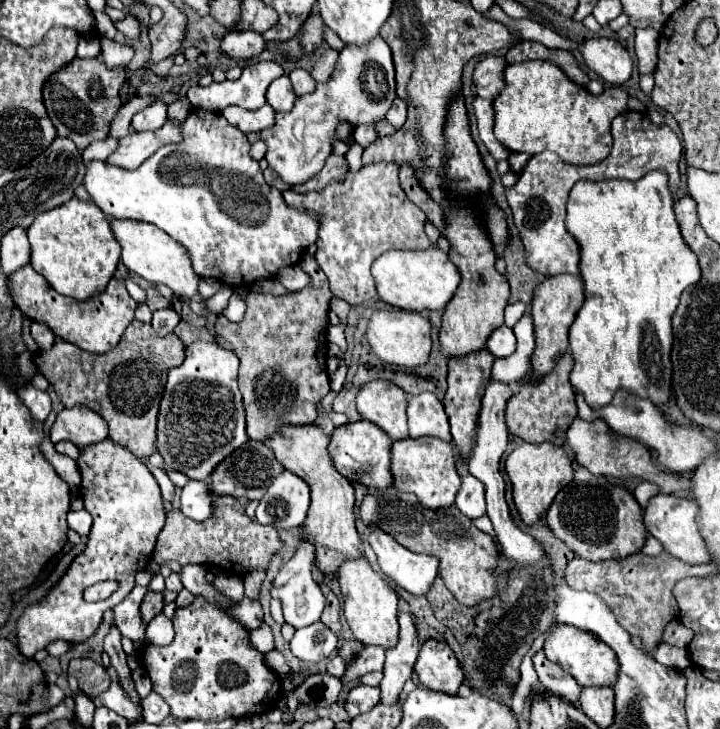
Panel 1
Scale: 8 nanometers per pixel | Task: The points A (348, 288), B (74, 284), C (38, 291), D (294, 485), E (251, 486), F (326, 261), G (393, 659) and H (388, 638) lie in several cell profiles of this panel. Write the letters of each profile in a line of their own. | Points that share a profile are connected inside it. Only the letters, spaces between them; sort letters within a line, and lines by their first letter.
A F
B
C
D
E
G
H

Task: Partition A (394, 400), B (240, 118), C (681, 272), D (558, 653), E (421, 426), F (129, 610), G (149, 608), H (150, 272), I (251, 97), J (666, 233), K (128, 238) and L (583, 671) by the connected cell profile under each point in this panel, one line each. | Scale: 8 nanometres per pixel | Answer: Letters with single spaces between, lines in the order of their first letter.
A
B
C J
D L
E
F
G
H K
I

